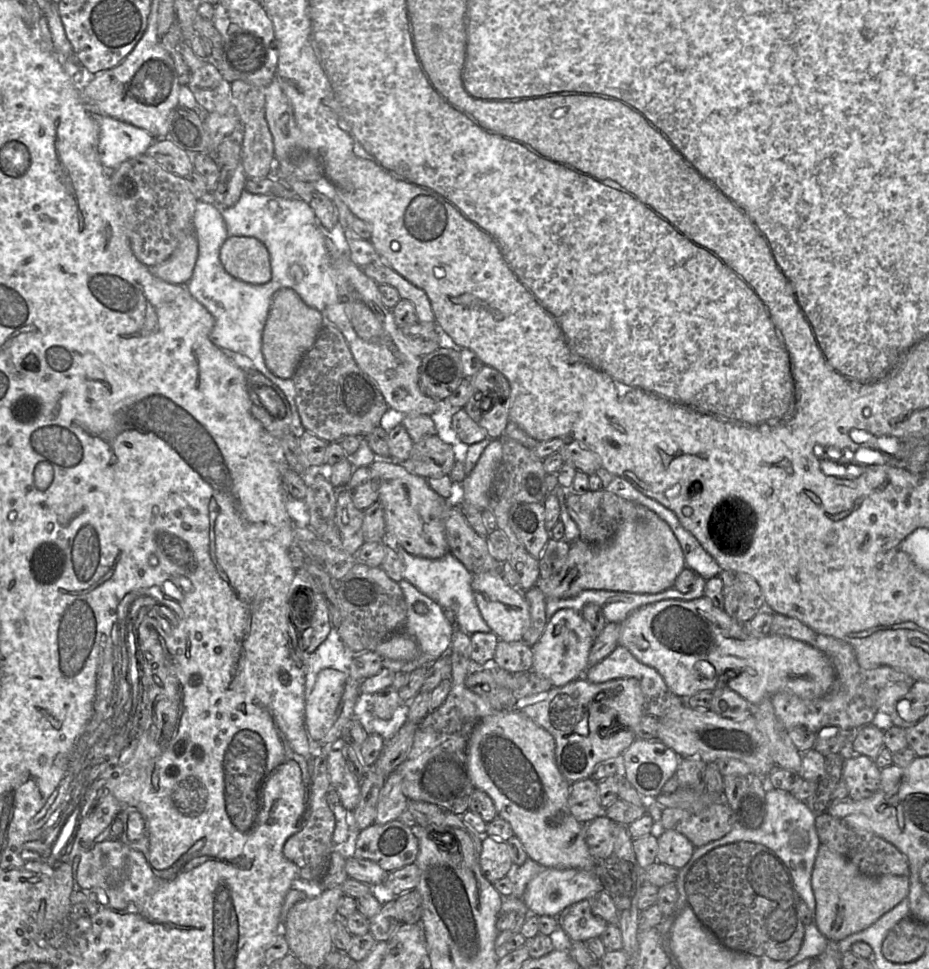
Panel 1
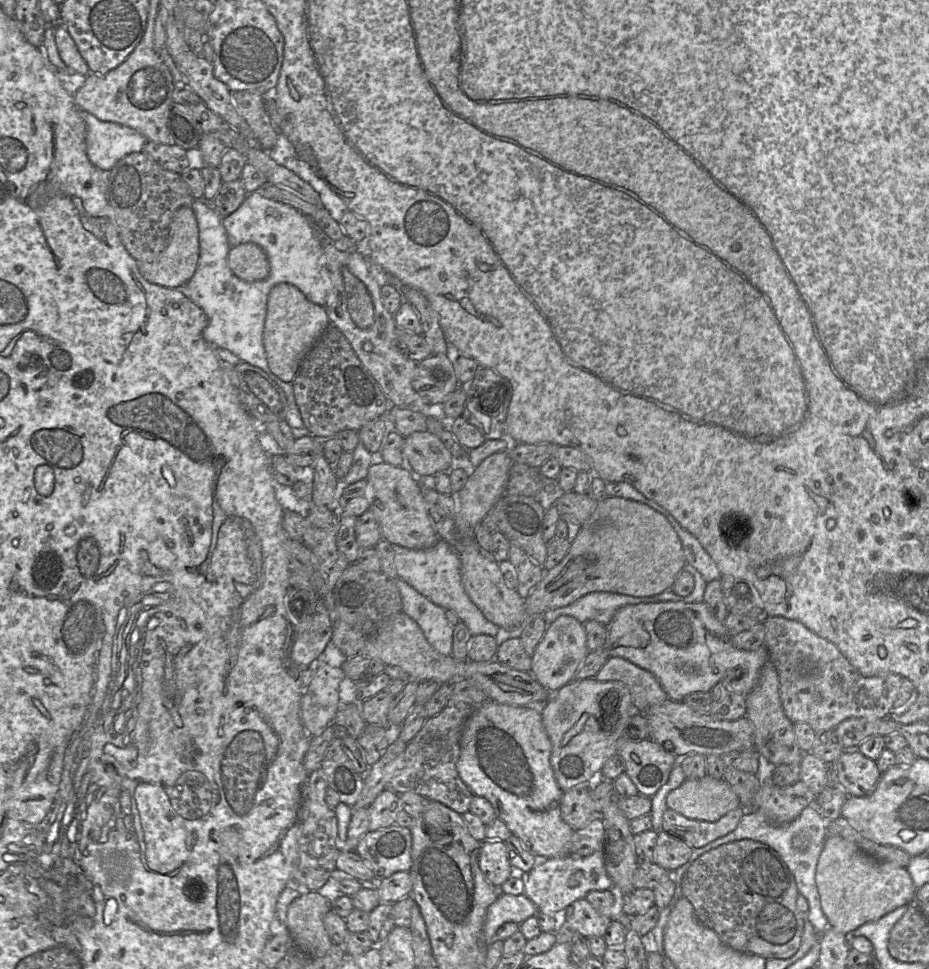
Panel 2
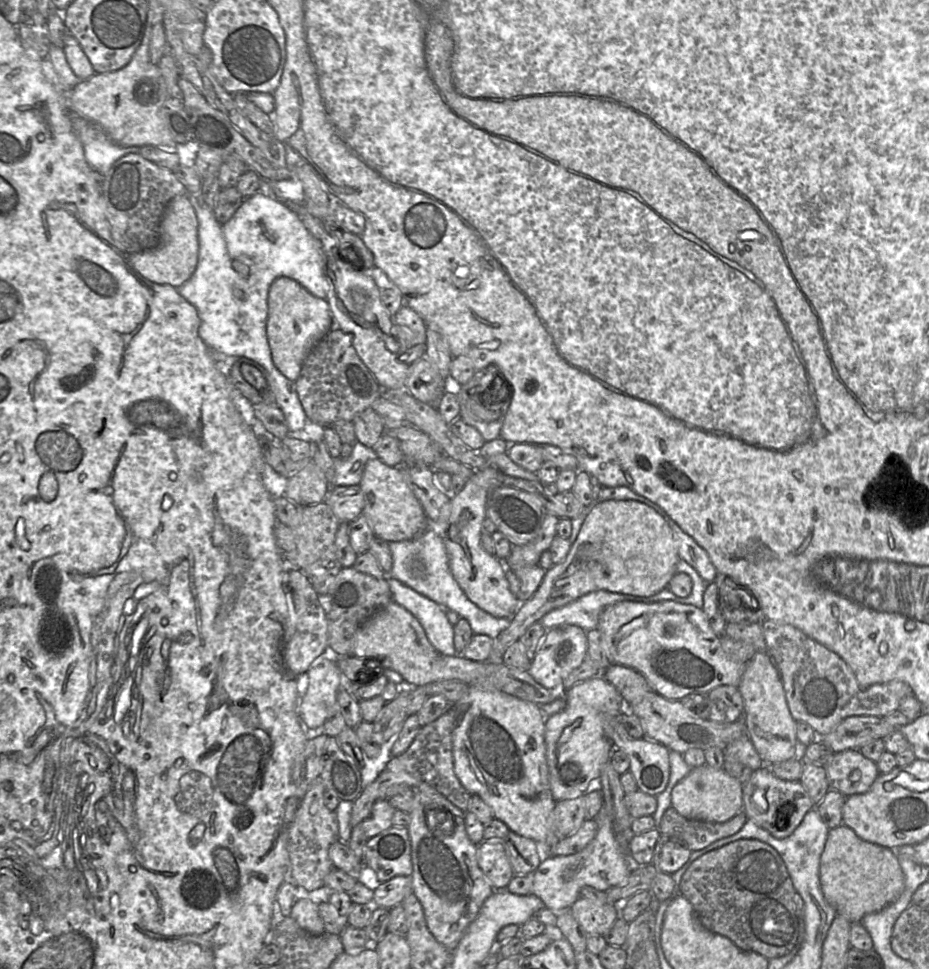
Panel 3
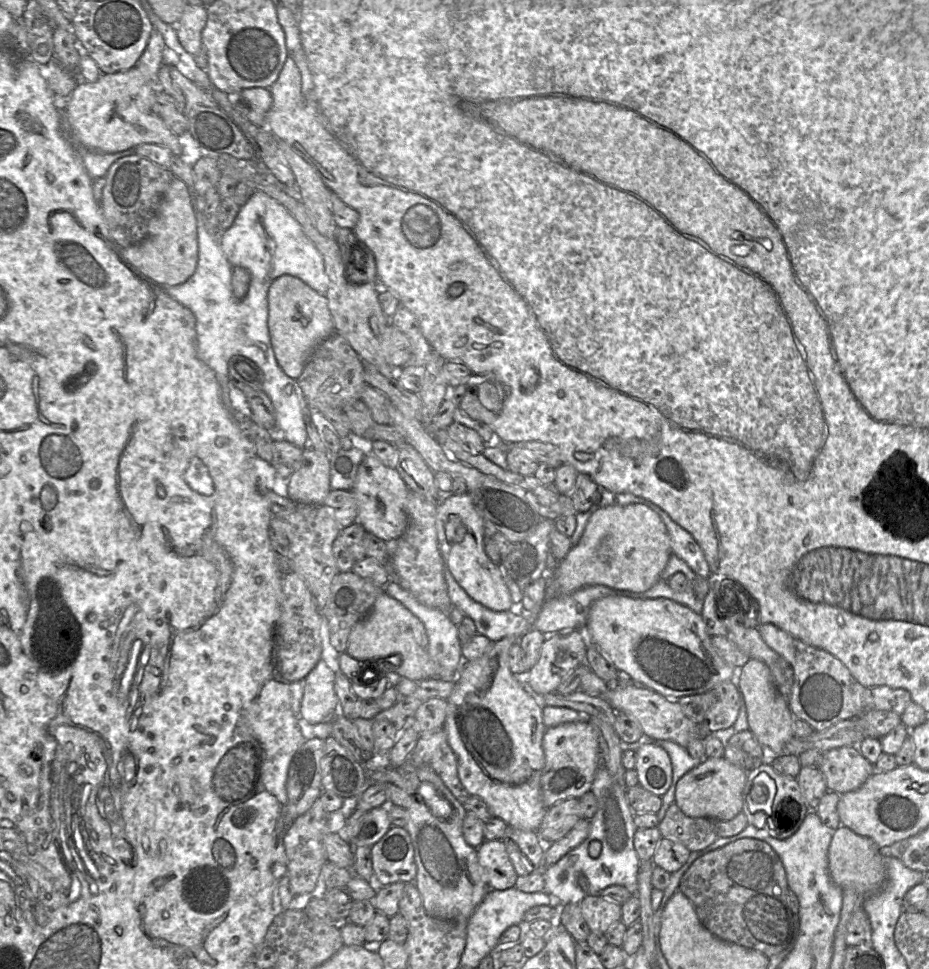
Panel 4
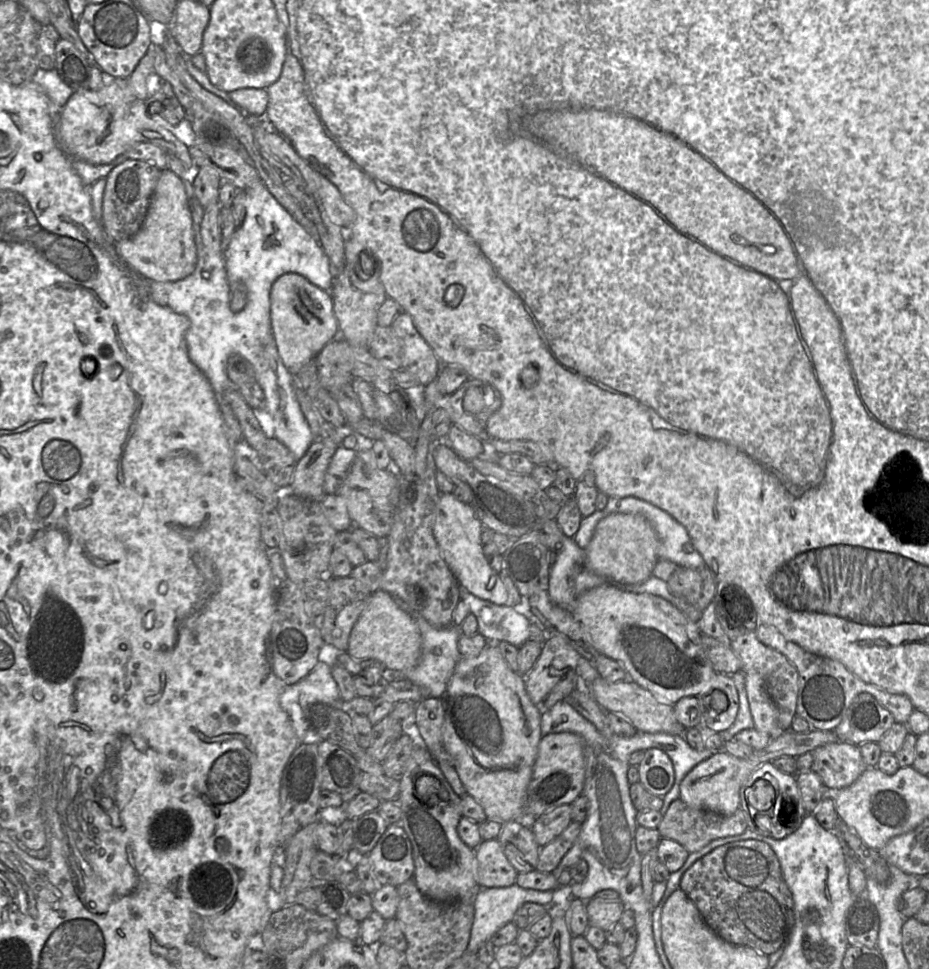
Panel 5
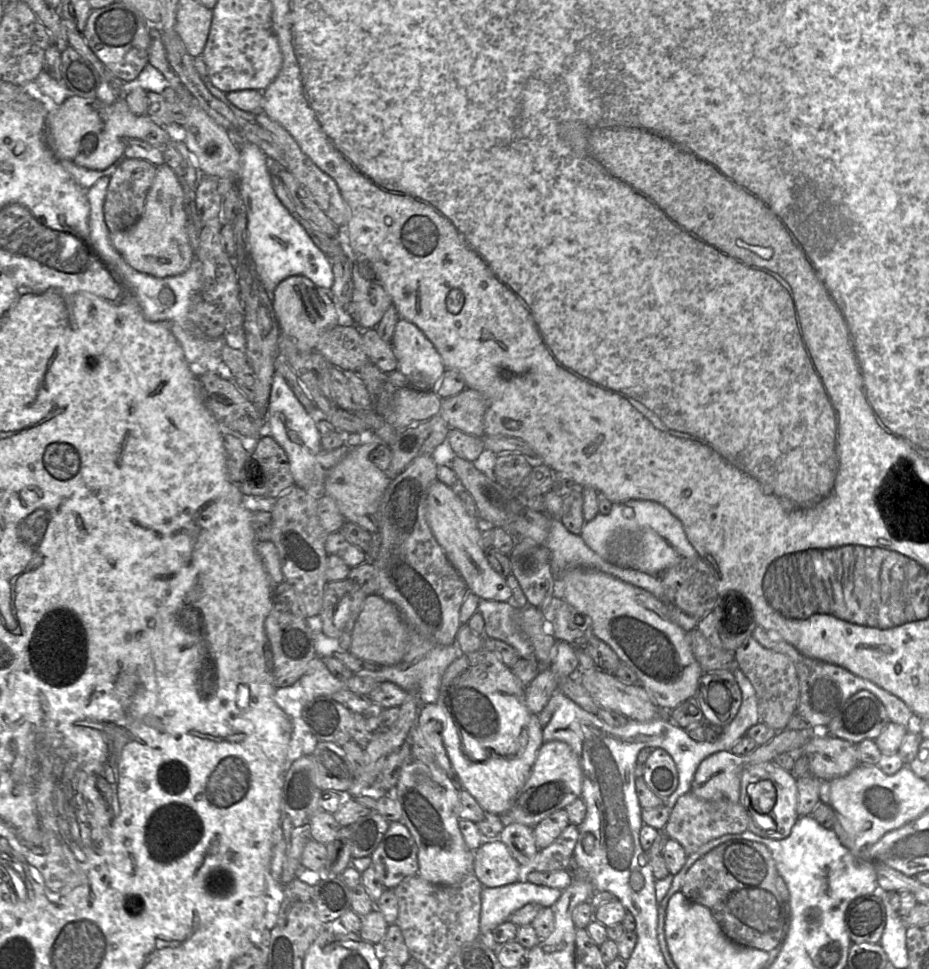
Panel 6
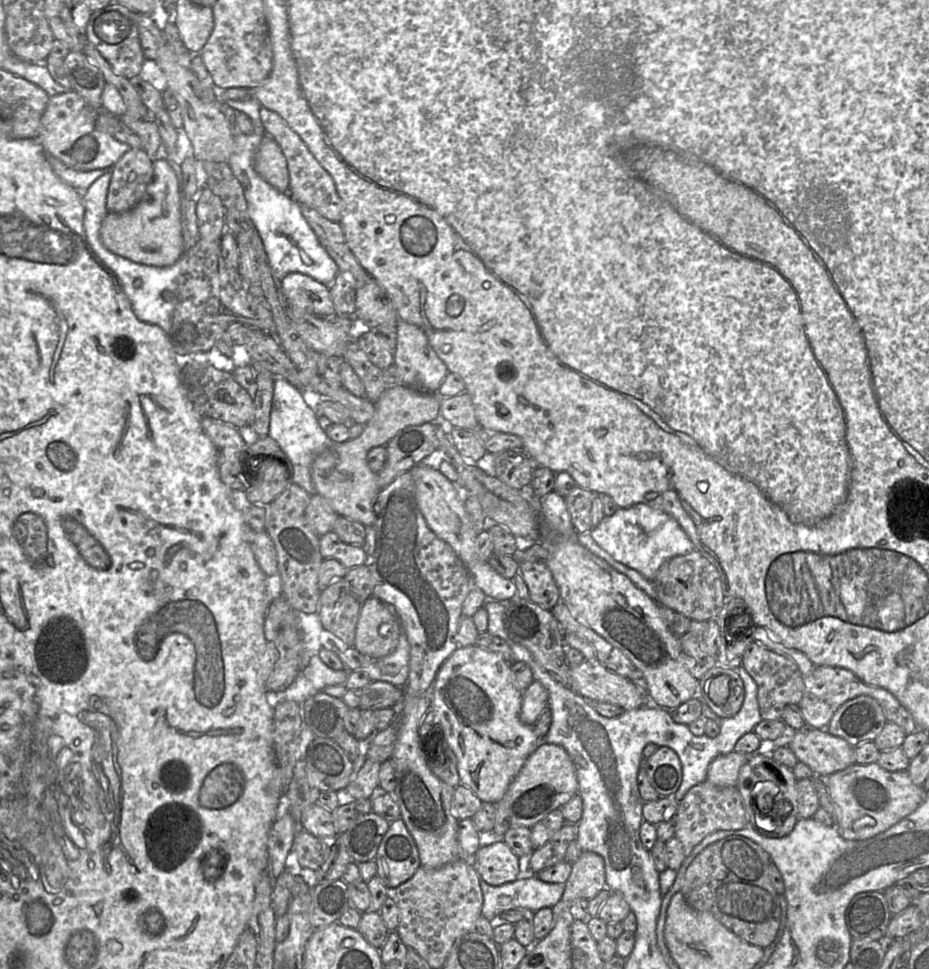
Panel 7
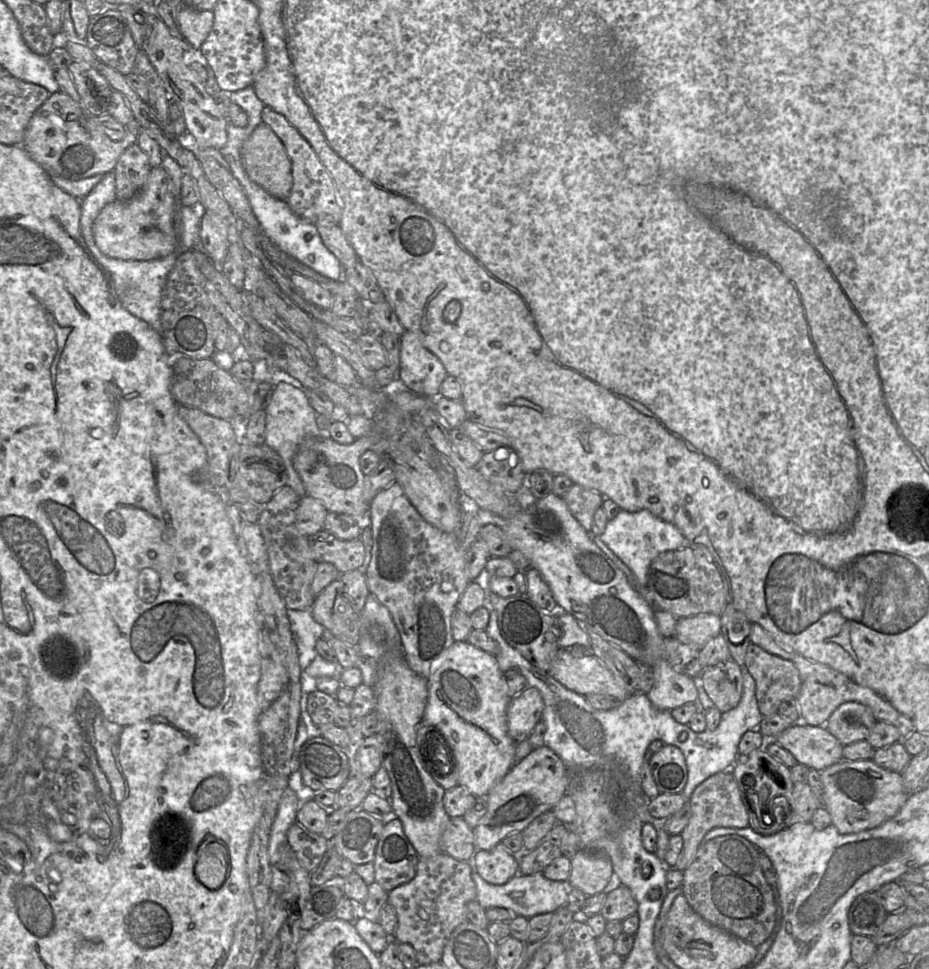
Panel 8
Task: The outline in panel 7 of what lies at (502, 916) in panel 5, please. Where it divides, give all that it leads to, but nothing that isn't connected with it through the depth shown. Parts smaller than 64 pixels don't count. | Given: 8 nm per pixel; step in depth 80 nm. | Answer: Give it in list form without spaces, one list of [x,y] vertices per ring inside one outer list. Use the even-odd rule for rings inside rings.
[[[521,872],[518,879],[501,886],[491,886],[480,877],[483,894],[482,916],[490,922],[497,922],[501,913],[526,908],[536,912],[542,908],[554,907],[565,890],[563,883],[547,883],[535,874]]]

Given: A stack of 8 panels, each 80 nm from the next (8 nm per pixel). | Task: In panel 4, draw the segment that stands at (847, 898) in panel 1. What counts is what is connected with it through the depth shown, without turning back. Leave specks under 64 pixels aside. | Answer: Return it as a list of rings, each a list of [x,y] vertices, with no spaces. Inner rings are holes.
[[[840,825],[834,833],[828,850],[829,875],[841,889],[853,889],[860,895],[880,888],[886,877],[886,865],[883,852],[869,838],[854,833]]]

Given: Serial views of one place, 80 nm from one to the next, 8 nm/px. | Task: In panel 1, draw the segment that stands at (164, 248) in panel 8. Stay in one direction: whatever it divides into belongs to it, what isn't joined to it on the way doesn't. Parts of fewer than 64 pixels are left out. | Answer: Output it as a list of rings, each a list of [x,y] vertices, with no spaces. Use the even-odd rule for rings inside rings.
[[[194,224],[174,252],[163,262],[149,267],[157,278],[175,285],[186,285],[190,280],[198,257],[198,241]]]

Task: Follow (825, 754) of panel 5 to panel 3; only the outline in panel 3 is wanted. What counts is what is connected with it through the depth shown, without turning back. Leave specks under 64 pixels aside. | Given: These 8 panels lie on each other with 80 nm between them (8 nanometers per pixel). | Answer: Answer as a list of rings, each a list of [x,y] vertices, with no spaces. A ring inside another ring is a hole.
[[[858,749],[834,753],[824,768],[830,788],[845,797],[867,792],[880,774],[876,763],[864,757]]]

